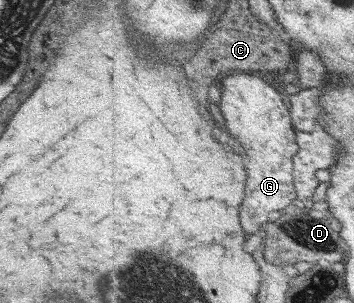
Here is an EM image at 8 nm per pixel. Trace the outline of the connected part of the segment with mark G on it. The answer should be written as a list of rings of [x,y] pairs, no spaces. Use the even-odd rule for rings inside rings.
[[[236,71],[220,76],[217,83],[220,87],[219,110],[225,121],[225,127],[230,135],[239,142],[245,151],[247,159],[242,160],[247,169],[247,183],[245,184],[245,199],[241,203],[241,227],[249,233],[258,234],[262,229],[253,229],[253,223],[265,223],[271,211],[281,211],[297,200],[295,185],[293,185],[293,157],[297,155],[297,141],[293,131],[293,121],[287,103],[283,101],[281,93],[275,89],[272,82],[267,82],[263,75],[249,75],[244,71]]]

